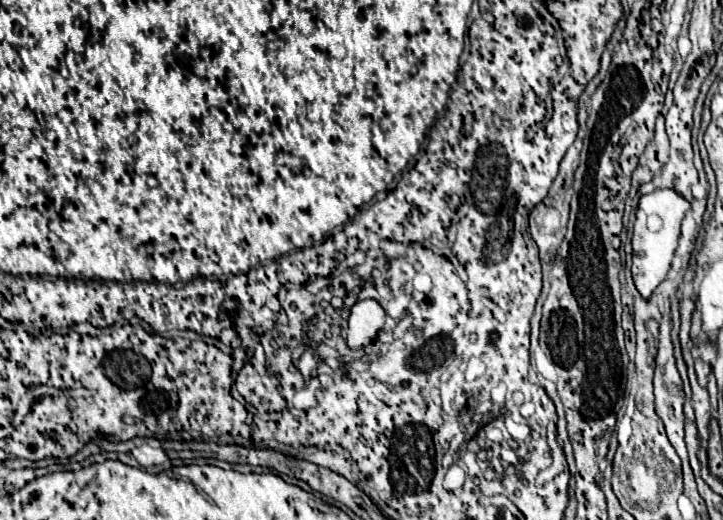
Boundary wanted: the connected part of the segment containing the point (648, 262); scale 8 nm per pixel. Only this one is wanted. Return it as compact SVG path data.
M655 190L639 200L637 220L635 220L635 228L633 228L631 272L633 272L635 286L643 298L649 298L651 292L665 280L669 266L671 266L673 252L679 242L681 220L689 208L691 208L689 202L685 198L681 198L675 190Z

